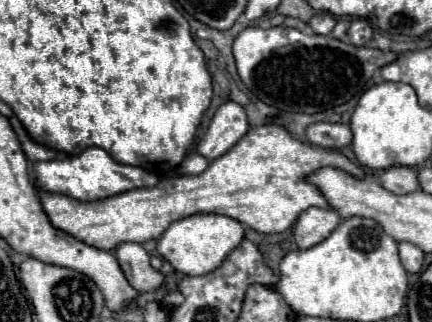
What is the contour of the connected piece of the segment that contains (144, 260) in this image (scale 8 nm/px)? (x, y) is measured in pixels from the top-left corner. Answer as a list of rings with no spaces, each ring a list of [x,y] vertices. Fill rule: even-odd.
[[[120,243],[114,249],[118,265],[128,283],[136,291],[156,291],[164,283],[164,275],[150,265],[150,255],[140,243]]]

